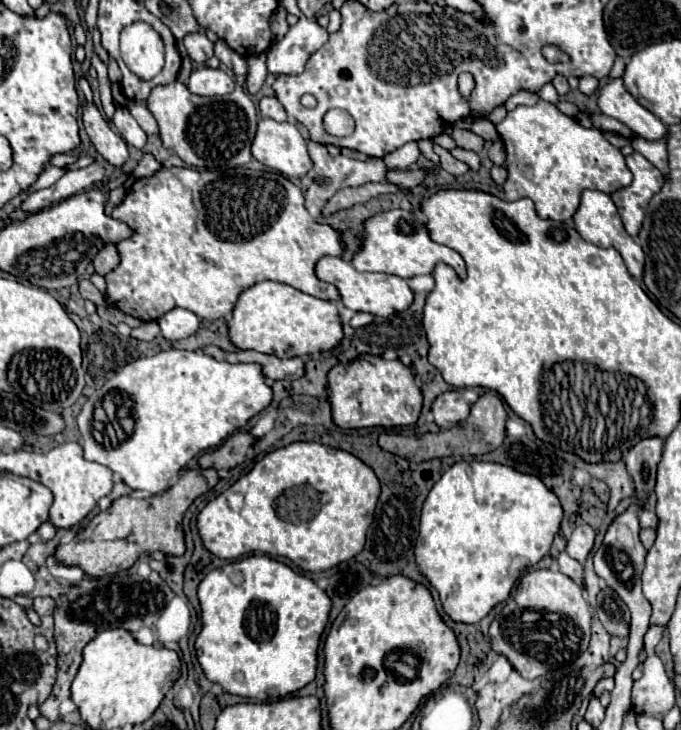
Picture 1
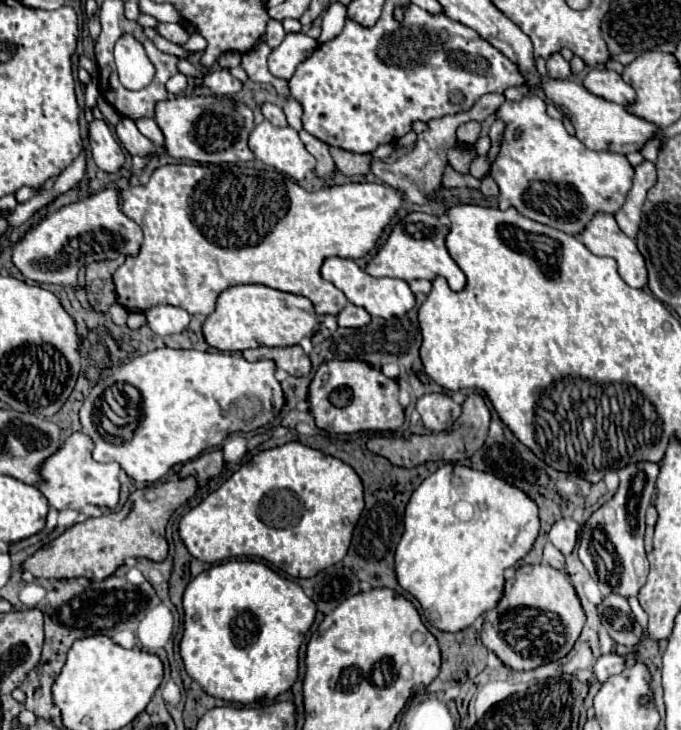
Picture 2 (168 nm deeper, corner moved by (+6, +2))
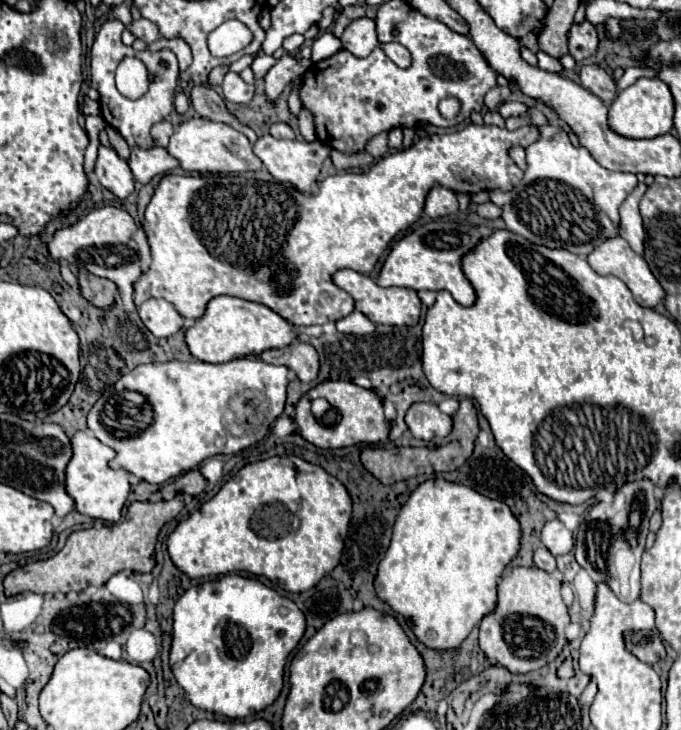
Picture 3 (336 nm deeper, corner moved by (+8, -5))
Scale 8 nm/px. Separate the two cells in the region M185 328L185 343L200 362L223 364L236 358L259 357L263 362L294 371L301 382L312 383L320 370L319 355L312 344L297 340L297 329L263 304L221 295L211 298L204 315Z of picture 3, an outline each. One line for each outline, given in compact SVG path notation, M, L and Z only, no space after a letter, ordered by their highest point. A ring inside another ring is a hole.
M221 295L211 298L204 315L185 328L185 343L200 362L223 364L236 358L259 357L261 352L289 346L297 340L297 329L263 304Z
M294 340L289 346L261 352L259 358L269 364L282 365L294 371L301 382L312 383L320 370L319 355L312 344Z

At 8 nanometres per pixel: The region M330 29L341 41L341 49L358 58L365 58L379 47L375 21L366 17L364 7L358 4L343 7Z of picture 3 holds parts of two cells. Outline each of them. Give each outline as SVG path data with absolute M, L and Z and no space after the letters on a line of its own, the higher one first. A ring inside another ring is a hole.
M358 4L343 7L341 11L339 11L336 15L335 22L333 23L332 28L330 29L332 35L335 38L339 39L344 33L344 30L347 28L349 24L352 23L353 20L358 20L365 16L364 7Z
M366 15L358 20L353 20L339 40L341 41L341 49L358 58L365 58L371 54L374 48L379 47L375 21Z

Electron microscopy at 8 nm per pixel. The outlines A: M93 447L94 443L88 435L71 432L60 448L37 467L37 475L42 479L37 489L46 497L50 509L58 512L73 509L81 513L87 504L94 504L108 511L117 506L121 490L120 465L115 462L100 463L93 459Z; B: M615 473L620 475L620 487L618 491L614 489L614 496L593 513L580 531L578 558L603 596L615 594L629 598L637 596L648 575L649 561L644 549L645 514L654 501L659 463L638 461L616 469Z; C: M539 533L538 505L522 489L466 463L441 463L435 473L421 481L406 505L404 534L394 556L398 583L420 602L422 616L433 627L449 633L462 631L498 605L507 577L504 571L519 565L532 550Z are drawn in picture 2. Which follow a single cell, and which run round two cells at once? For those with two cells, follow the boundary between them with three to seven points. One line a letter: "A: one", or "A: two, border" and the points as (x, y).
A: one
B: one
C: one

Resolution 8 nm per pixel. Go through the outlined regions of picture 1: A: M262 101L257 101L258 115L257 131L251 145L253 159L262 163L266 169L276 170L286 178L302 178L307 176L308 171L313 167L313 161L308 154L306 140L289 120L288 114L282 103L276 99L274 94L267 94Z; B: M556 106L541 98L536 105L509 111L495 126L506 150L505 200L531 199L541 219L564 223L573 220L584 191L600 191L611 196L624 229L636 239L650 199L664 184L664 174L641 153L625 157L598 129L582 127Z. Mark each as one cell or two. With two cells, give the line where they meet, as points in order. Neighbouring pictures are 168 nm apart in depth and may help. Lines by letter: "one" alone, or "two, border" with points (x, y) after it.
A: two, border (260, 117), (269, 117), (276, 121), (289, 121)
B: two, border (625, 157), (624, 160), (632, 175), (631, 182), (610, 195)

